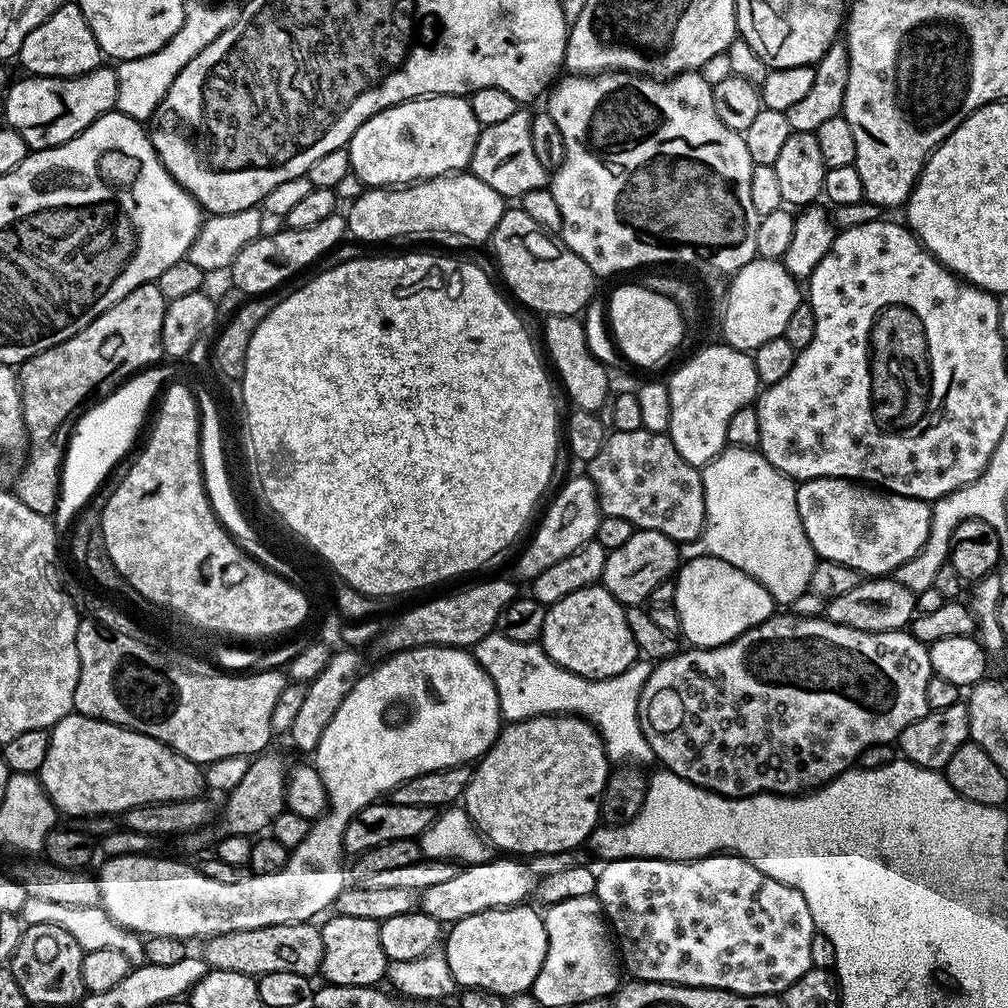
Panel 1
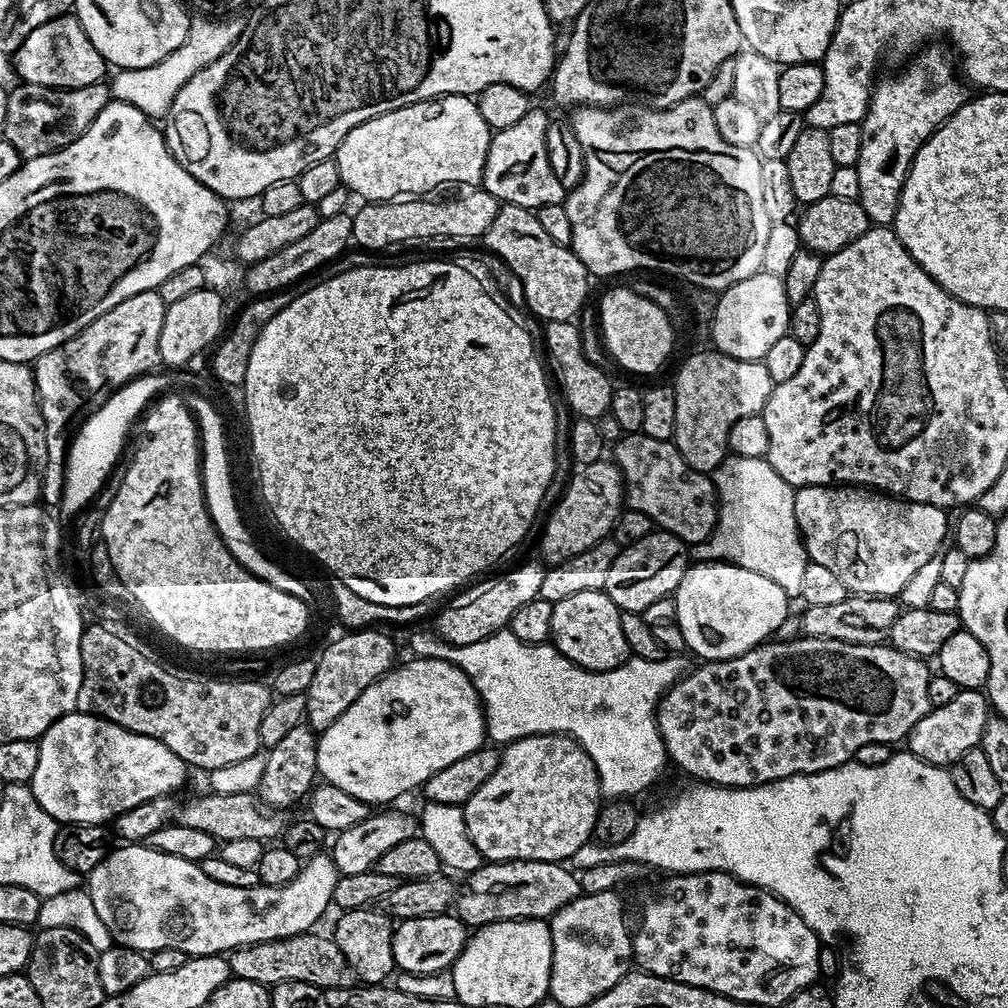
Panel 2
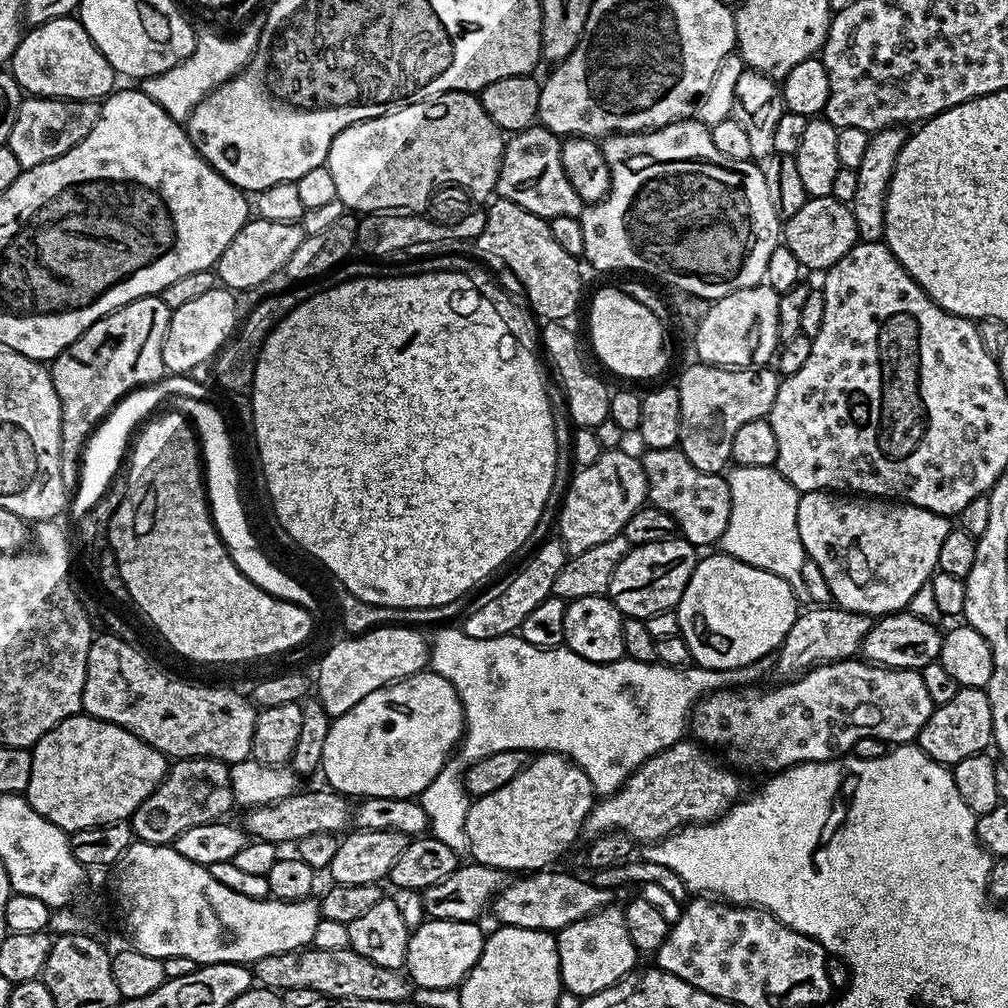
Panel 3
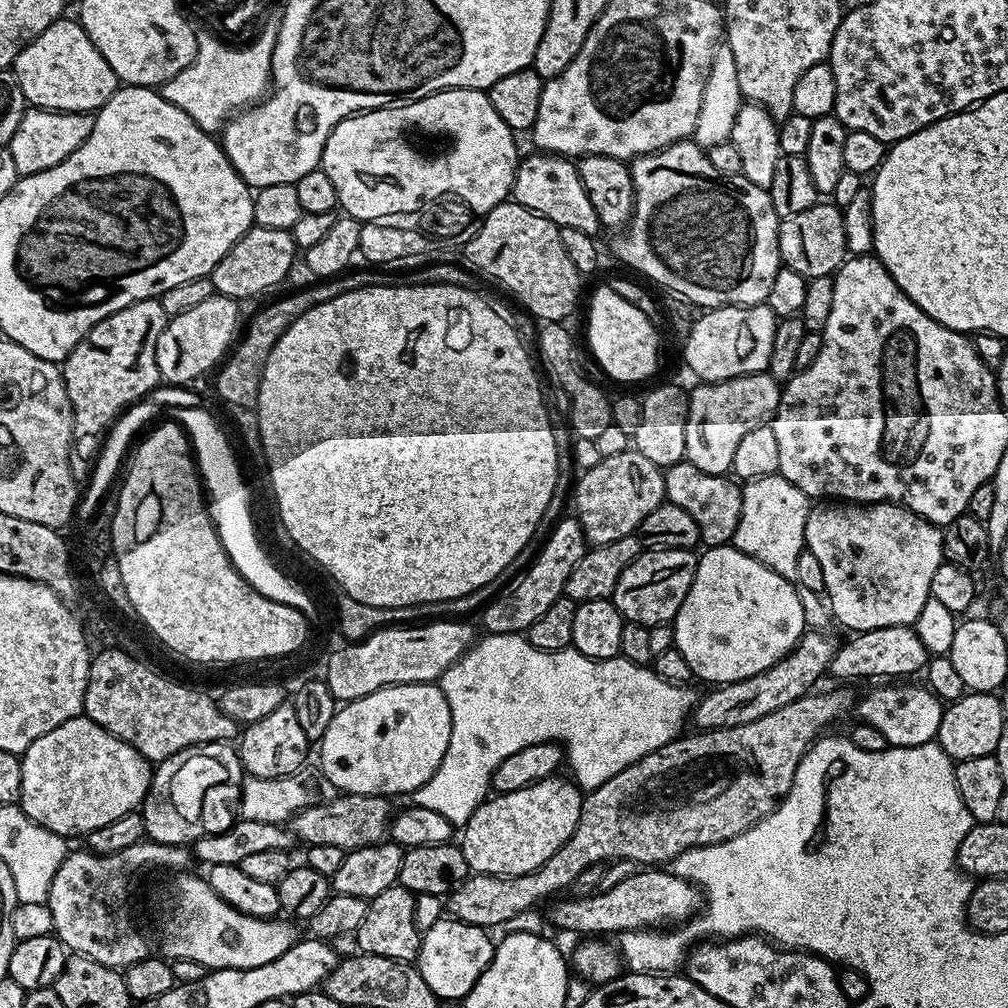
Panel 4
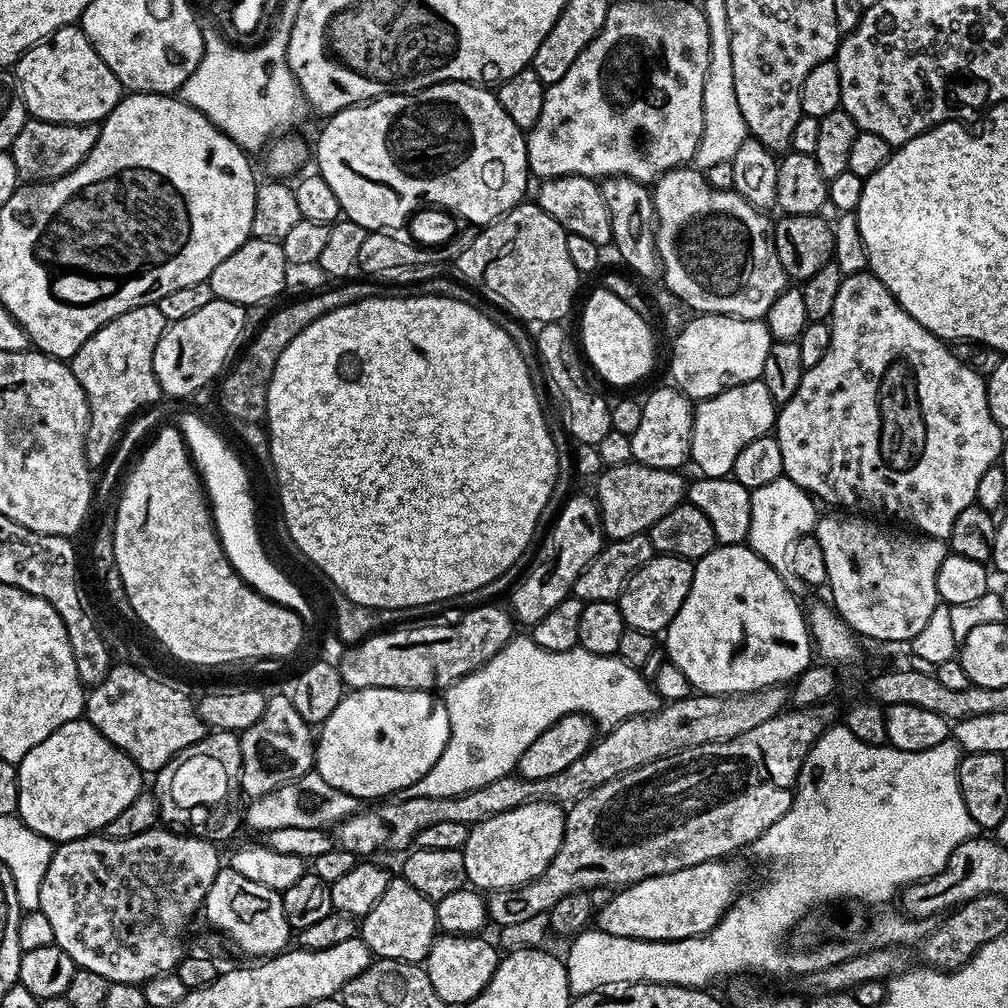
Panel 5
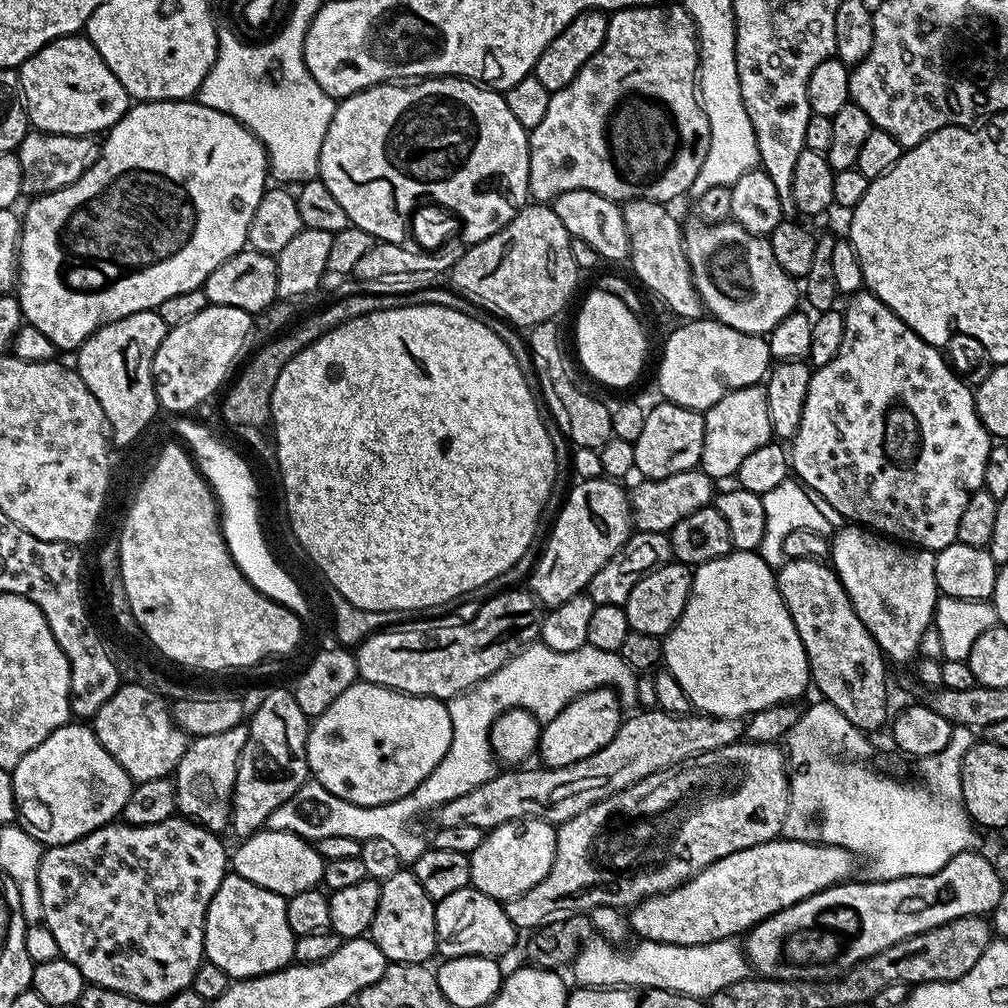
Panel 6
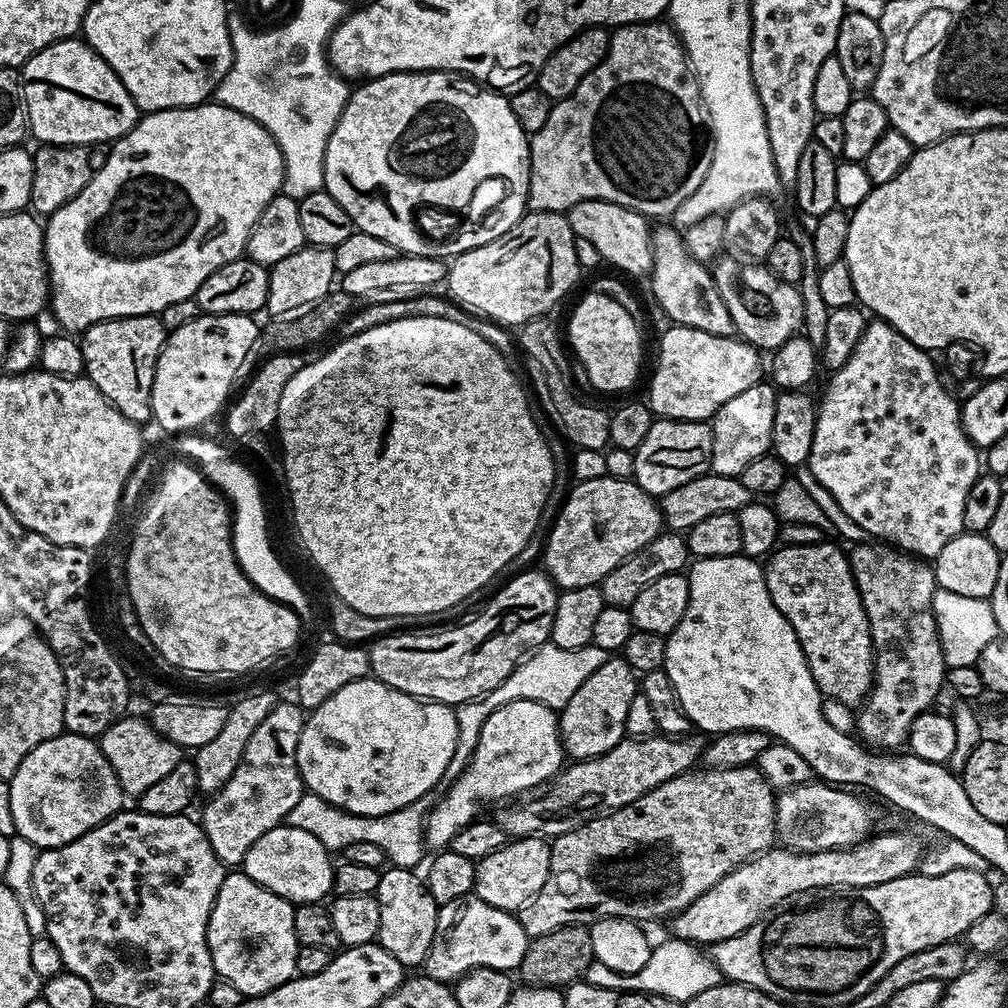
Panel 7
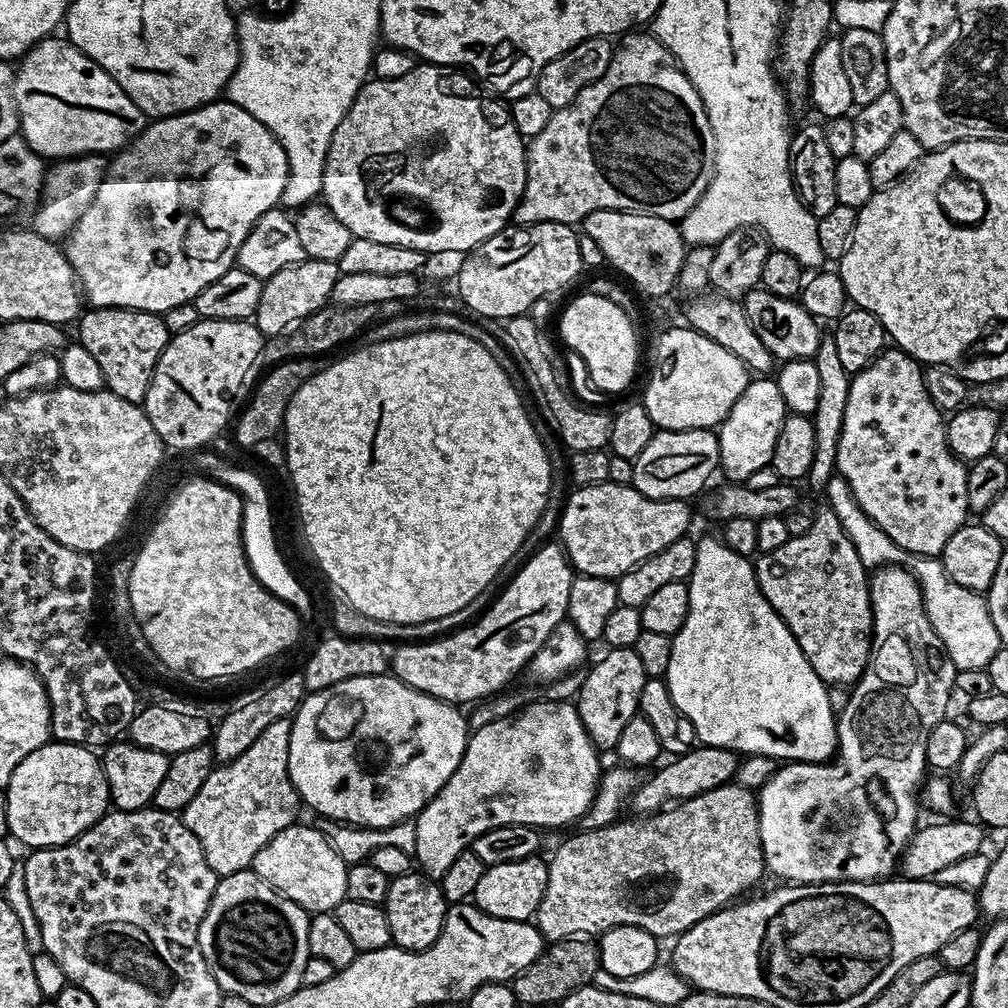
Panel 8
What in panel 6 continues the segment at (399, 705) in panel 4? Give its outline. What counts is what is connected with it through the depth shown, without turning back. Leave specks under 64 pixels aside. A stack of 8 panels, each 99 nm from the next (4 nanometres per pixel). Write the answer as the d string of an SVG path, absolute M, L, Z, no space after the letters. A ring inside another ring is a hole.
M357 682L350 686L350 690L346 690L346 694L342 694L342 698L338 698L338 702L331 704L321 716L317 716L311 721L308 729L308 771L315 783L326 786L326 790L330 790L330 794L338 794L338 798L342 798L346 802L354 802L358 806L382 806L386 802L394 802L413 792L430 774L430 770L434 770L434 766L438 766L438 762L442 762L442 758L450 746L451 737L452 723L445 701L436 700L432 696L408 696L405 692L395 692L393 688Z

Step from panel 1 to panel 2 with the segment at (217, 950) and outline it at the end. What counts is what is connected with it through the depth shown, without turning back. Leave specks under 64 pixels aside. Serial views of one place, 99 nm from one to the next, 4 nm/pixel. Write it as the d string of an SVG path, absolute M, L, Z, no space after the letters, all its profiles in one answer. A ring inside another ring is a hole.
M309 930L277 940L247 944L227 953L228 971L233 977L271 986L278 982L310 982L322 989L350 988L357 983L356 971L346 962L331 935L319 936Z

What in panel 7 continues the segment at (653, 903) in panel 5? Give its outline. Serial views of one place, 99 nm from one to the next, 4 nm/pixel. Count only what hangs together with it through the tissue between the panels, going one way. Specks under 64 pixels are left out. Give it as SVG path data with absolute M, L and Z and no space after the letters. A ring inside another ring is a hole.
M896 832L893 836L875 836L873 835L869 842L853 844L851 848L835 848L826 852L798 852L789 850L787 847L784 849L773 846L767 852L761 852L760 855L752 857L745 864L739 864L734 871L726 874L726 878L722 878L722 882L706 890L694 902L690 902L690 906L686 906L671 917L671 935L677 940L687 940L696 946L711 946L723 940L741 936L747 928L754 926L773 910L779 909L781 905L788 902L783 900L788 900L799 892L812 894L817 890L878 886L882 882L894 882L894 878L913 875L919 869L916 867L920 864L920 844L914 837L907 836L904 832Z

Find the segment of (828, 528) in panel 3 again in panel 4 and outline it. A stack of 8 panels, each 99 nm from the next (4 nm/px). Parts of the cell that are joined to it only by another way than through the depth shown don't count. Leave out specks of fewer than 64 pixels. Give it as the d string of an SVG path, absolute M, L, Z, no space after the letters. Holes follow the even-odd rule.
M891 502L817 504L820 505L817 508L815 505L806 518L804 542L807 551L814 554L822 568L824 592L835 623L844 628L852 628L853 633L869 632L886 626L915 625L918 614L922 614L922 606L926 606L930 599L930 578L934 578L934 570L945 563L943 531L908 508Z

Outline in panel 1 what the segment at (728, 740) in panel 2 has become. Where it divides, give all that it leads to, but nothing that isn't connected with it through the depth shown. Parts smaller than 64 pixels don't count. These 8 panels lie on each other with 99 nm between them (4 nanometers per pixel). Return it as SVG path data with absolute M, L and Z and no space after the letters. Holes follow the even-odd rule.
M774 614L766 622L762 622L758 626L754 626L750 630L746 630L738 638L734 638L730 642L726 642L717 648L698 648L689 647L687 650L681 650L676 655L659 661L653 667L652 673L646 678L646 686L642 686L642 694L638 702L638 714L640 716L641 728L644 731L646 741L653 748L655 759L659 761L665 769L685 779L686 782L694 783L698 787L706 789L706 791L716 792L722 796L759 796L762 792L770 792L774 796L798 796L806 792L823 788L824 785L831 782L835 776L841 776L844 772L849 771L859 761L862 750L866 750L866 746L874 746L875 744L892 744L899 737L902 730L906 730L906 726L910 726L910 722L914 722L918 718L922 718L930 711L926 702L926 682L934 674L932 663L928 657L929 645L923 644L917 636L913 636L911 631L901 630L899 632L867 632L866 630L854 630L850 626L842 626L830 622L823 615L821 616L796 616L793 614Z

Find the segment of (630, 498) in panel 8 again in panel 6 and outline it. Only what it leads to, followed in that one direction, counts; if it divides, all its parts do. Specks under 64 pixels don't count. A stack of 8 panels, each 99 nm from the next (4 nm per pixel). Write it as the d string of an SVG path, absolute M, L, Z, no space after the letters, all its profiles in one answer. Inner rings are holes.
M607 478L580 480L573 486L558 518L550 525L549 532L552 533L544 544L544 553L533 566L532 577L526 584L527 591L545 609L562 606L562 602L574 598L574 594L585 591L590 578L594 578L594 574L598 574L598 570L602 570L602 566L622 550L632 535L630 496L620 488L623 487L617 481Z

